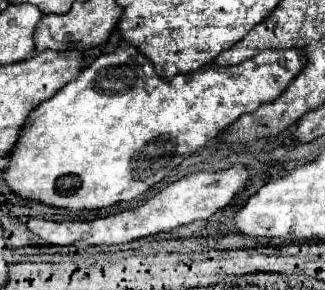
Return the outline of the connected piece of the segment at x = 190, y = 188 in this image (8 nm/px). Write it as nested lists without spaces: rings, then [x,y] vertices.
[[[241,163],[231,165],[229,169],[223,169],[223,171],[197,171],[167,185],[155,197],[147,199],[145,205],[139,205],[135,209],[125,209],[125,211],[119,211],[107,217],[89,219],[89,221],[49,221],[43,217],[31,217],[27,221],[27,227],[35,235],[39,235],[45,243],[55,243],[55,245],[77,245],[77,247],[121,245],[139,237],[171,231],[195,219],[211,217],[215,211],[229,205],[235,193],[241,191],[249,183],[249,179],[251,179],[251,173]]]

